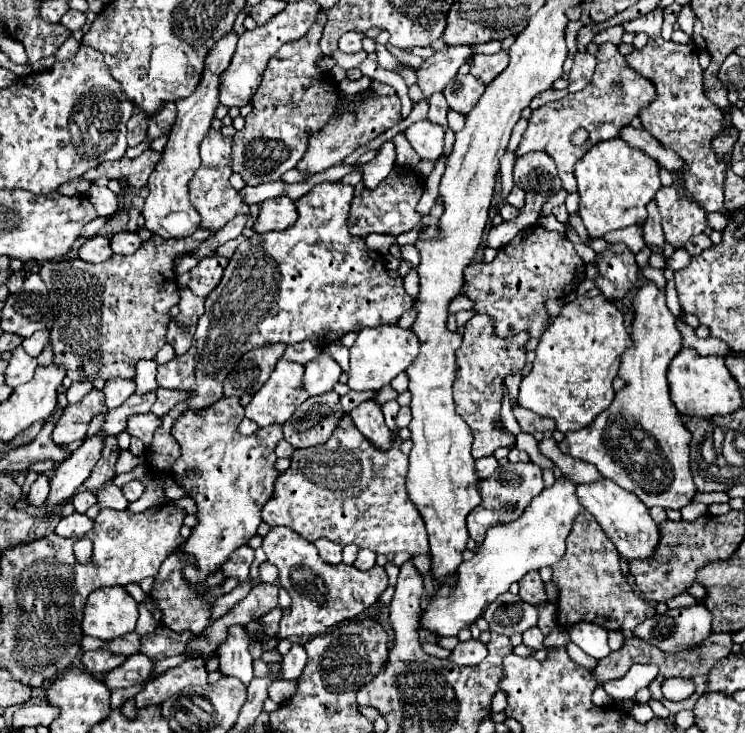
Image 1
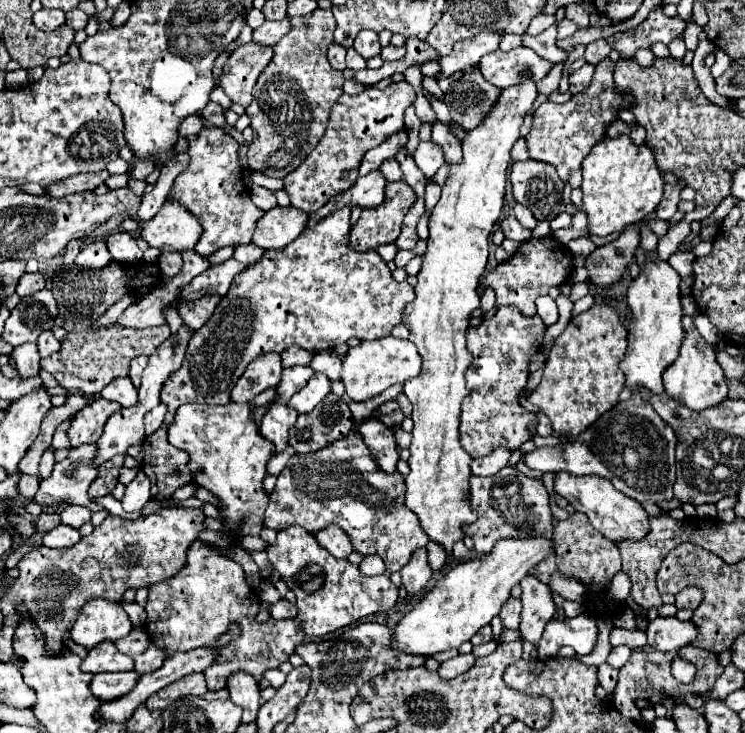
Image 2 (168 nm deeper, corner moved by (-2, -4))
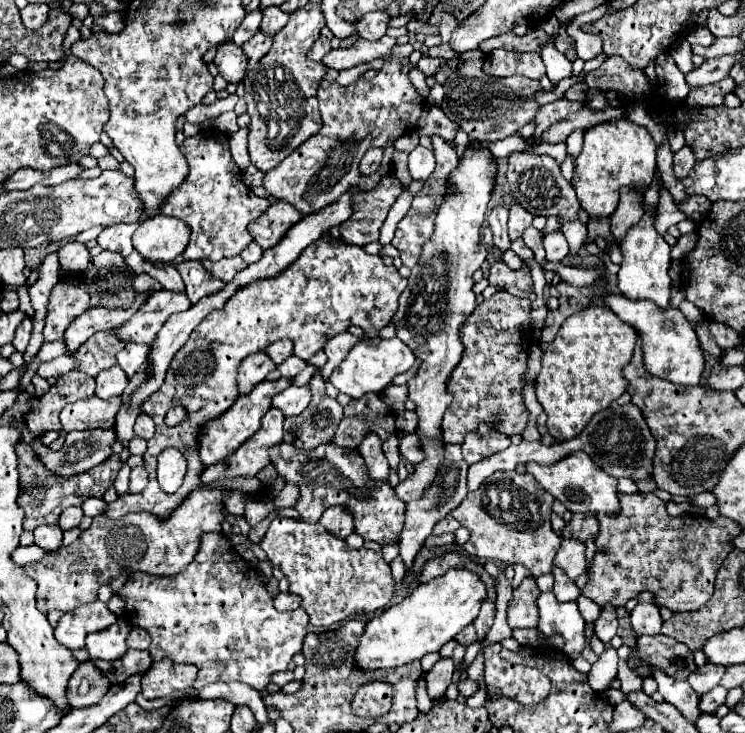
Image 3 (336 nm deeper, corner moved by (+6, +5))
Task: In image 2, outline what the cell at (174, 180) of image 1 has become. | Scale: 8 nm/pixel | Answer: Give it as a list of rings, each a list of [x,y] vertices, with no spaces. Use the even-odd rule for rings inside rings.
[[[166,199],[156,217],[148,219],[140,231],[150,247],[180,253],[194,249],[200,233],[202,225],[196,221],[196,217],[192,217],[192,213],[174,199]]]

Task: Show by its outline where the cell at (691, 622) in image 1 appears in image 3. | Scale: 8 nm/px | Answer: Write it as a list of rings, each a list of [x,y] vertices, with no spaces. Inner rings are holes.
[[[638,602],[636,608],[630,612],[630,624],[632,624],[632,630],[638,636],[642,636],[642,634],[660,634],[662,618],[660,618],[658,606]]]

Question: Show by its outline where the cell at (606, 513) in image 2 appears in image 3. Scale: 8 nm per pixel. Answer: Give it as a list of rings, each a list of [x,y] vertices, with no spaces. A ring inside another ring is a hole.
[[[578,450],[568,456],[564,456],[560,462],[550,464],[550,466],[540,466],[540,464],[526,464],[526,472],[532,474],[540,486],[550,492],[556,500],[560,500],[570,512],[584,512],[584,514],[612,514],[618,512],[618,488],[616,488],[616,478],[608,476],[586,452]]]

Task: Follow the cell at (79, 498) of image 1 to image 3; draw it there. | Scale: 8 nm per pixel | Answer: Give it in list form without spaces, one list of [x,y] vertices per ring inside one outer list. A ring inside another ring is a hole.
[[[66,508],[62,514],[60,514],[60,520],[58,520],[58,526],[62,530],[70,530],[70,528],[76,528],[82,520],[82,508]]]

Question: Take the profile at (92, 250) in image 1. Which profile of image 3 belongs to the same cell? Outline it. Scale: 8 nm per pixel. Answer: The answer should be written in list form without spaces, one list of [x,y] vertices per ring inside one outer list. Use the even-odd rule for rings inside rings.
[[[68,242],[58,250],[58,262],[64,274],[84,270],[90,264],[90,260],[92,260],[90,252],[86,250],[84,244],[78,244],[78,242]]]

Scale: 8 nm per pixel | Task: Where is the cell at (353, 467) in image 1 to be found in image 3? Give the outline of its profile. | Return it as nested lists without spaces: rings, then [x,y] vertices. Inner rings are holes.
[[[278,444],[270,450],[270,460],[278,468],[278,474],[286,478],[286,482],[294,482],[300,486],[300,500],[294,506],[304,522],[318,522],[322,512],[330,506],[342,504],[354,514],[356,534],[364,540],[374,540],[378,544],[390,544],[400,538],[400,528],[404,524],[404,502],[396,498],[394,490],[386,484],[376,484],[368,480],[364,472],[364,460],[358,452],[344,452],[344,448],[336,448],[334,444],[320,444],[320,448],[312,450],[312,460],[300,464],[300,450],[290,444]]]

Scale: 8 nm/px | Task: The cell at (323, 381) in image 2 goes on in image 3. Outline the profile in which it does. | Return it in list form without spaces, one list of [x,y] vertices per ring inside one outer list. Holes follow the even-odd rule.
[[[290,386],[272,398],[272,406],[282,410],[286,418],[302,414],[308,404],[310,404],[310,388],[308,386]]]

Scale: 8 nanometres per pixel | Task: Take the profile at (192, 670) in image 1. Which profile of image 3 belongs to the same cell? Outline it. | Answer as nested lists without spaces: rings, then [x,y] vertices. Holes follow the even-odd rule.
[[[158,660],[142,676],[142,696],[148,700],[170,696],[172,692],[192,688],[196,668],[172,660]]]

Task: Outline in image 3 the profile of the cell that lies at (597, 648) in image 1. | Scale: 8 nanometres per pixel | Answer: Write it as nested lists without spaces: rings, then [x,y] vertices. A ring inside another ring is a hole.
[[[542,592],[536,600],[540,608],[540,626],[544,638],[560,634],[566,638],[564,652],[570,658],[580,656],[584,648],[584,618],[576,602],[558,602],[552,592]]]

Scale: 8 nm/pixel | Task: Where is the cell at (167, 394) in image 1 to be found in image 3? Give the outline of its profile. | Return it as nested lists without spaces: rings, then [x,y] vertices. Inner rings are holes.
[[[142,412],[142,414],[136,418],[134,430],[136,430],[136,436],[140,436],[140,438],[144,438],[144,440],[150,440],[150,438],[154,436],[154,422],[152,422],[152,418]]]

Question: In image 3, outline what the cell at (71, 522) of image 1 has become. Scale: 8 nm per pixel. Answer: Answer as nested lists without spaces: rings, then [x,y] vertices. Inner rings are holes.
[[[58,524],[54,526],[40,526],[40,528],[34,528],[34,544],[52,552],[52,550],[58,550],[62,546],[62,530]]]

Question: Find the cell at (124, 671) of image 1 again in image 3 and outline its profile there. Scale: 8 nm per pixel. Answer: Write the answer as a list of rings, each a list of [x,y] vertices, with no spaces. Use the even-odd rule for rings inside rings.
[[[90,660],[82,662],[68,682],[68,704],[72,704],[72,708],[94,706],[102,700],[108,688],[110,682],[102,676],[102,672]]]

